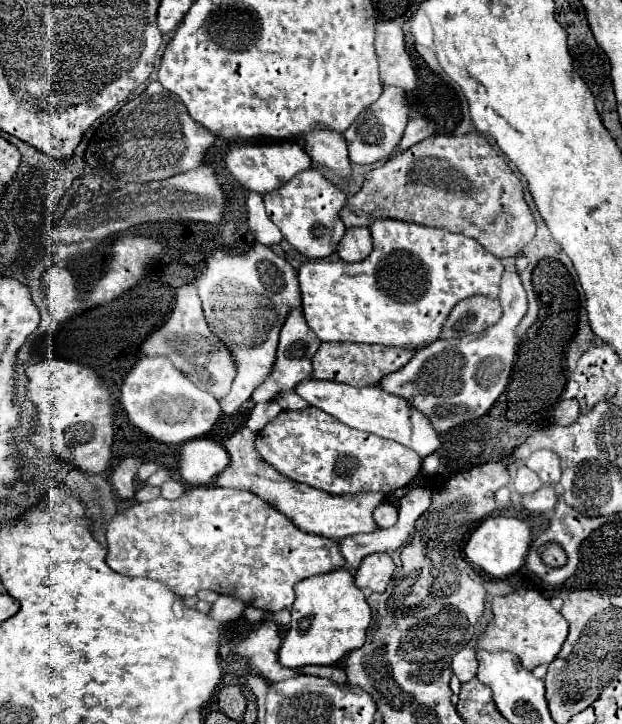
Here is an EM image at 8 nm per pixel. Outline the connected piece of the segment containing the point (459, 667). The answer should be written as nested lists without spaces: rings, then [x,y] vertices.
[[[465,647],[463,651],[459,651],[453,659],[451,659],[451,671],[453,675],[465,683],[471,681],[477,675],[477,659],[475,659],[475,651]]]

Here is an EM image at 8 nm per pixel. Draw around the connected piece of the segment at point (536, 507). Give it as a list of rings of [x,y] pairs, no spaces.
[[[543,485],[537,493],[521,497],[521,505],[535,513],[547,513],[555,507],[555,503],[557,503],[557,495],[553,485]]]

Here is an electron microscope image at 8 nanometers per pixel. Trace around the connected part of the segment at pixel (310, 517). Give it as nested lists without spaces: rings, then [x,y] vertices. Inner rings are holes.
[[[247,427],[239,429],[227,443],[225,449],[231,457],[229,467],[217,477],[219,487],[235,487],[235,489],[247,489],[259,495],[261,499],[269,501],[273,507],[277,507],[283,515],[287,515],[299,529],[315,535],[329,537],[333,541],[341,541],[343,537],[357,535],[357,533],[371,533],[377,529],[377,523],[373,519],[375,507],[385,499],[383,493],[355,493],[355,495],[329,495],[319,489],[311,489],[309,485],[301,485],[297,481],[291,481],[287,477],[281,477],[275,469],[267,467],[257,455],[257,449],[253,447],[255,433],[251,433]]]

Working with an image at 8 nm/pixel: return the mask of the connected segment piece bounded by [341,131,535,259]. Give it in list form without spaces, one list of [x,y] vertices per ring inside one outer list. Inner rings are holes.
[[[476,131],[465,135],[431,135],[407,151],[391,157],[381,167],[371,169],[365,175],[363,189],[357,195],[347,197],[341,209],[341,221],[345,227],[357,227],[369,225],[379,217],[403,219],[419,225],[443,227],[453,233],[463,233],[477,239],[489,253],[499,259],[519,255],[521,249],[535,237],[535,219],[523,199],[523,185],[519,177],[513,173],[507,159],[499,155],[487,143],[487,139]]]

